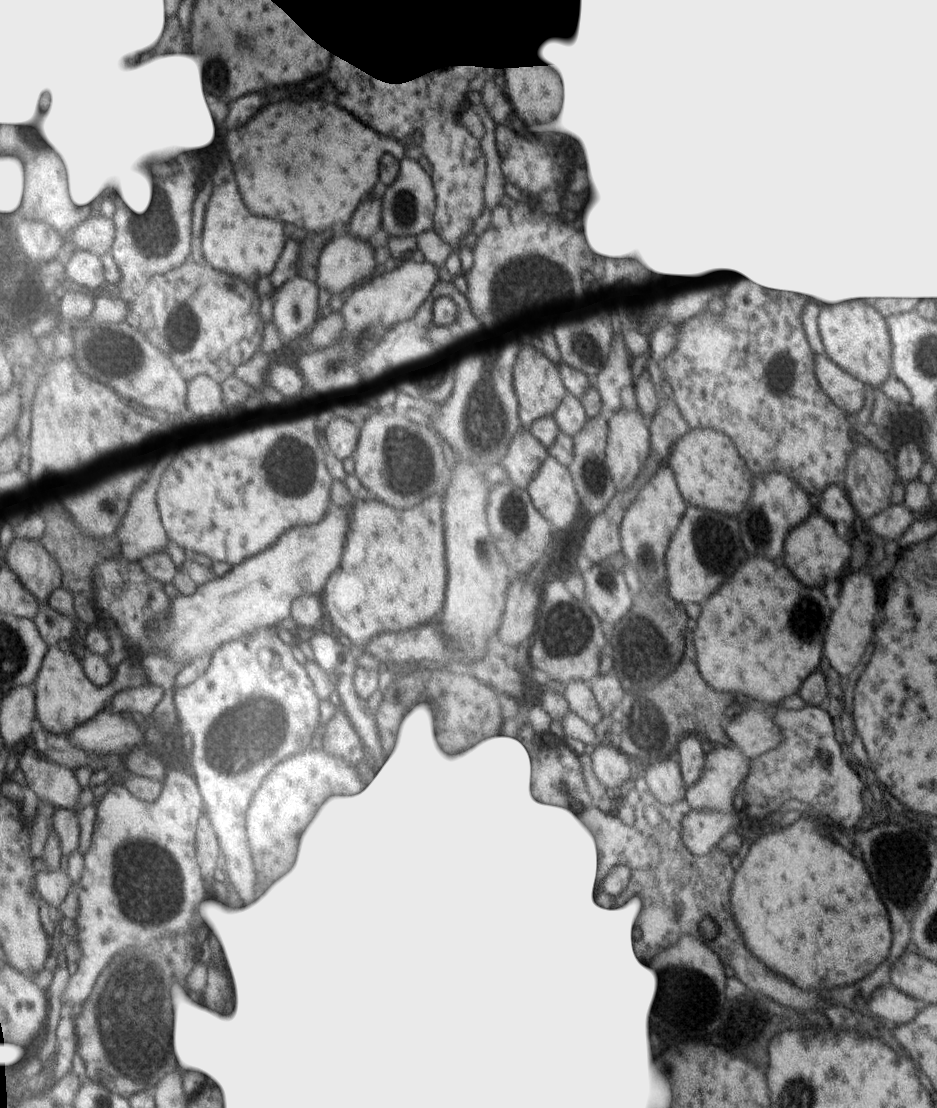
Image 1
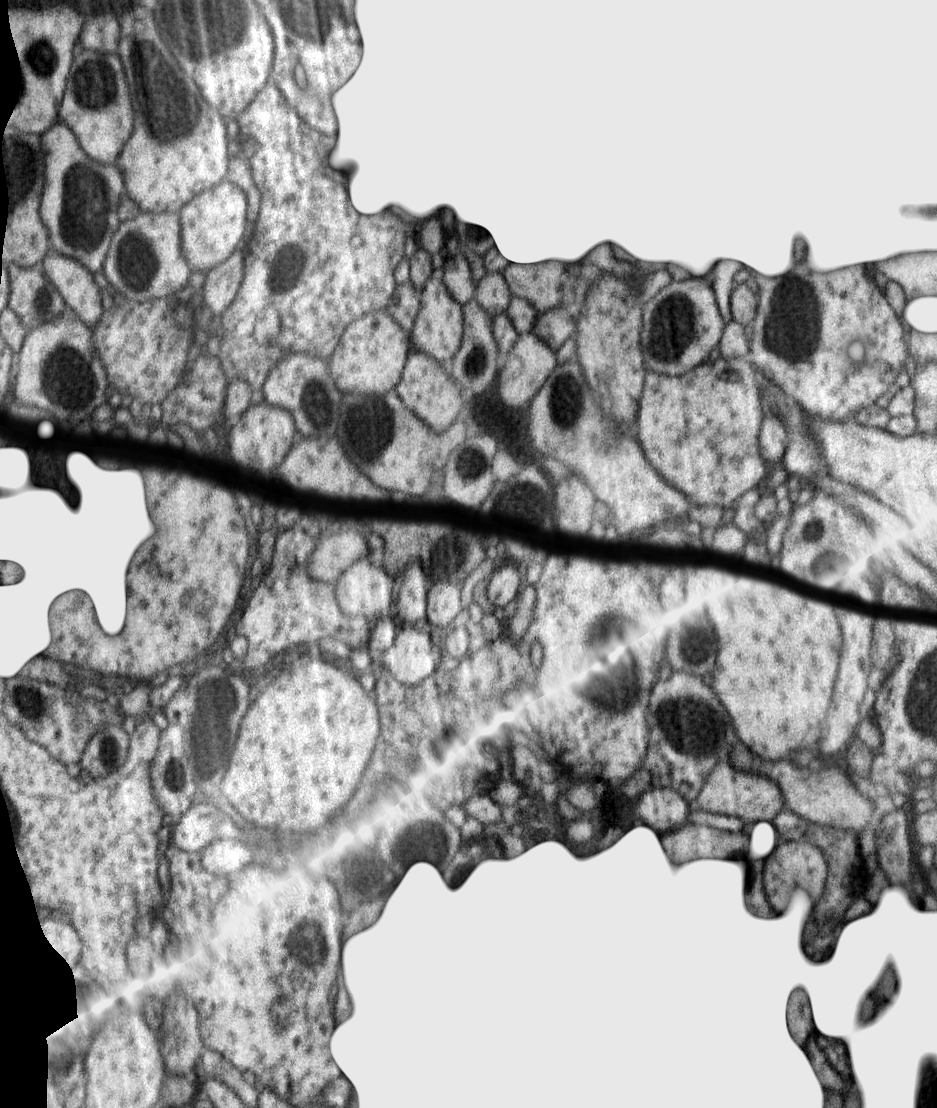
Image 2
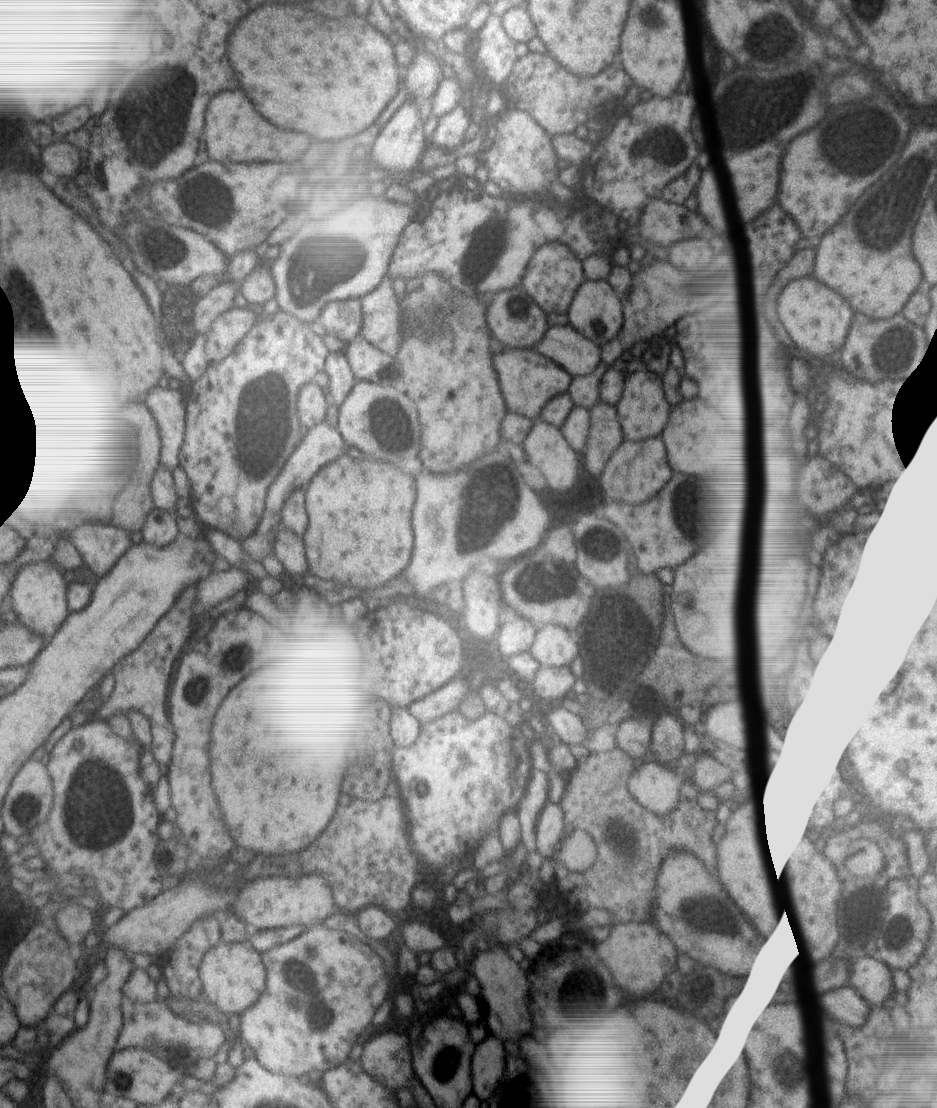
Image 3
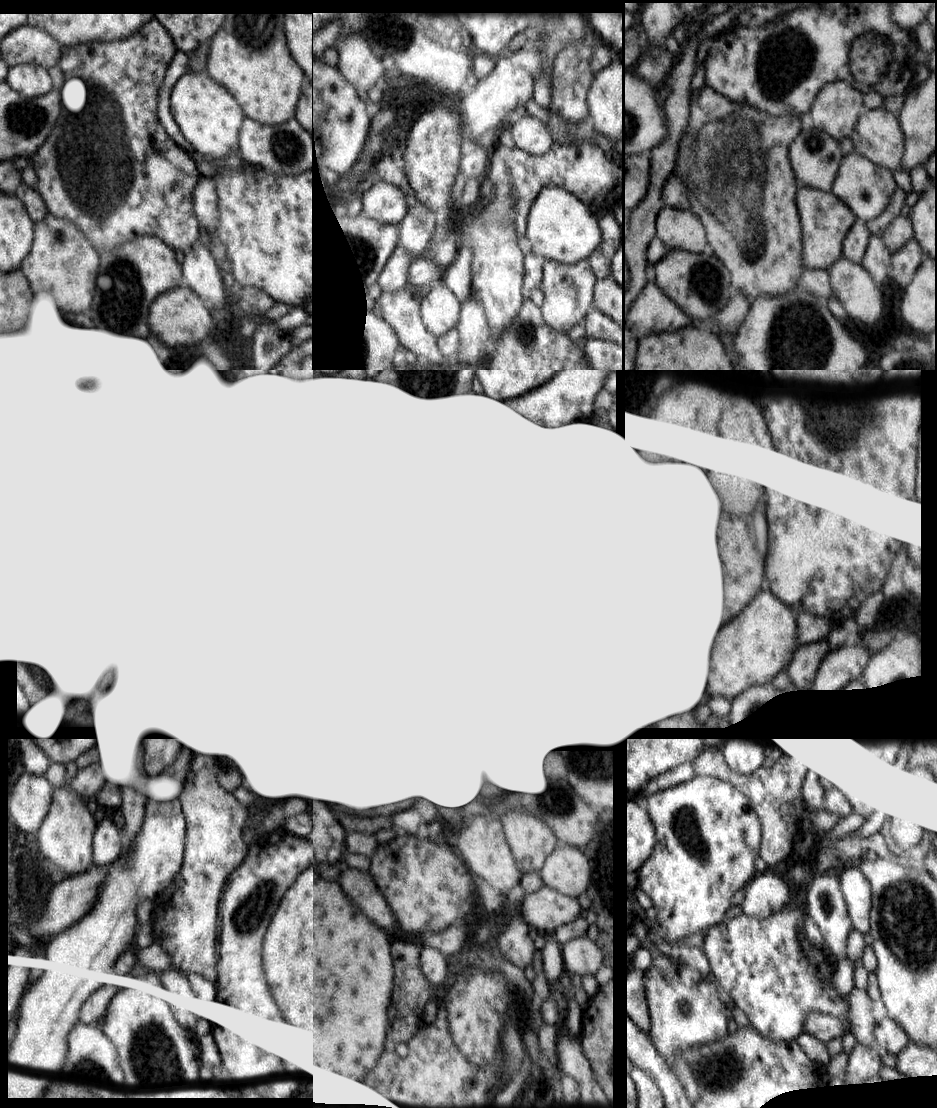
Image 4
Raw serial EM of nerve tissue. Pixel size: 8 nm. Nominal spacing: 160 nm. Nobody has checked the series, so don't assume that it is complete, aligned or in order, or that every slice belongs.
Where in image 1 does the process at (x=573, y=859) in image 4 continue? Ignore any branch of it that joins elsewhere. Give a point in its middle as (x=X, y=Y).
(x=581, y=699)

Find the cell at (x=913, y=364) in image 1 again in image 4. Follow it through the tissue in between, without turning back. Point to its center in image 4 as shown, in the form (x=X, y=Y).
(x=281, y=149)

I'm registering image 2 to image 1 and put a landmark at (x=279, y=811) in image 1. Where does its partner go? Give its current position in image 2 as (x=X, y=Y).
(x=812, y=624)

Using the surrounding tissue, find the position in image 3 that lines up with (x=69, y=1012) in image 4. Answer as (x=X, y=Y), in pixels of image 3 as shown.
(x=28, y=734)

